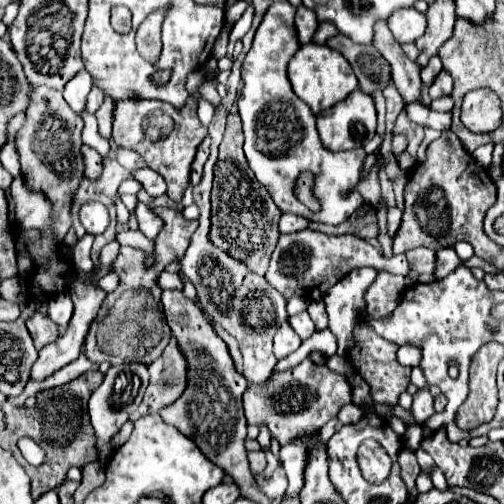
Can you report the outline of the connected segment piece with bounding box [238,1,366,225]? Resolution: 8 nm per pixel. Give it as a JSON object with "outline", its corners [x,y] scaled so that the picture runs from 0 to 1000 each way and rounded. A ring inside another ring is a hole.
{"outline":[[[571,2],[540,6],[504,69],[500,97],[480,125],[484,177],[472,192],[472,228],[480,232],[488,272],[484,304],[492,315],[492,331],[504,339],[512,363],[532,375],[536,391],[560,423],[599,427],[631,442],[675,446],[722,403],[722,391],[714,383],[694,383],[690,391],[679,391],[679,383],[702,375],[714,359],[726,300],[718,292],[687,304],[655,304],[651,296],[643,296],[627,260],[623,224],[579,181],[575,161],[567,153],[567,133],[595,93],[583,54],[583,22],[587,18]],[[599,339],[623,343],[619,379],[639,407],[631,423],[619,423],[579,383],[583,355]]]}

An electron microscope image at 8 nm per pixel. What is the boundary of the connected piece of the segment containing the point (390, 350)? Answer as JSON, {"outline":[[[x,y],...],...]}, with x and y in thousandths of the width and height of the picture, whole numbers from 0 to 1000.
{"outline":[[[710,649],[702,657],[706,665],[706,685],[694,692],[694,712],[698,712],[698,724],[702,732],[718,744],[718,752],[738,764],[738,788],[750,796],[750,800],[790,800],[790,788],[798,776],[806,776],[810,760],[813,760],[813,728],[798,728],[790,716],[786,716],[786,696],[790,696],[790,685],[758,673],[754,665],[746,665],[734,649]]]}

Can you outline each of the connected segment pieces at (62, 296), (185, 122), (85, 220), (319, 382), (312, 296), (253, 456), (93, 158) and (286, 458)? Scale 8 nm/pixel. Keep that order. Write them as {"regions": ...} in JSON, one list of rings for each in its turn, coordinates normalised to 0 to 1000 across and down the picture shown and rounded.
{"regions":[[[[135,577],[99,585],[99,593],[95,593],[95,601],[99,601],[99,609],[95,609],[95,629],[99,629],[111,645],[131,645],[145,625],[147,603],[143,599]]],[[[377,192],[361,216],[349,216],[321,200],[230,200],[226,204],[226,252],[222,252],[222,276],[250,292],[270,300],[290,327],[325,351],[333,367],[333,387],[357,403],[365,375],[377,367],[377,327],[389,312],[393,288],[409,272],[409,252],[393,240],[389,228],[389,200]]],[[[171,399],[171,403],[163,403],[155,427],[159,427],[163,450],[175,462],[183,462],[183,466],[194,466],[194,462],[202,462],[214,450],[214,419],[194,399]]],[[[603,712],[591,728],[548,744],[520,768],[492,768],[484,780],[484,815],[492,839],[528,839],[540,867],[548,867],[556,883],[575,879],[599,859],[631,855],[663,823],[671,823],[687,800],[698,800],[690,752],[667,736],[655,736],[647,724],[623,724],[615,712]]],[[[603,454],[575,466],[556,466],[528,538],[528,554],[563,585],[563,593],[595,585],[607,597],[631,597],[663,562],[671,562],[690,538],[706,530],[742,530],[746,538],[770,538],[778,546],[806,546],[813,534],[802,506],[762,510],[746,490],[706,466],[659,470],[635,458]]],[[[520,893],[512,897],[492,897],[490,907],[502,940],[516,940],[526,931],[530,915],[526,899]]],[[[163,288],[163,308],[167,308],[167,323],[171,323],[171,351],[190,355],[202,339],[202,312],[175,288]]],[[[567,883],[567,887],[556,887],[556,911],[560,911],[560,927],[567,931],[567,942],[571,942],[571,970],[567,978],[595,978],[603,954],[599,954],[599,935],[603,935],[603,923],[607,923],[607,911],[611,911],[611,899],[603,891],[603,883]]]]}

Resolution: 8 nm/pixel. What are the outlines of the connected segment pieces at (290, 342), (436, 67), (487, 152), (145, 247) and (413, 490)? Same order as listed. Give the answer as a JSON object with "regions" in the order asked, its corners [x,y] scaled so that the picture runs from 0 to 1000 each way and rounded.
{"regions":[[[[567,637],[567,641],[560,641],[560,645],[552,649],[552,657],[548,657],[548,665],[544,665],[544,704],[548,704],[552,712],[560,712],[560,708],[567,708],[571,700],[587,696],[587,692],[595,688],[595,681],[599,681],[599,673],[587,665],[587,657],[579,657],[575,641]]],[[[857,113],[857,117],[853,117],[853,125],[849,125],[845,133],[837,133],[837,141],[833,141],[833,157],[837,157],[837,165],[853,173],[853,169],[857,169],[857,161],[861,161],[861,153],[865,153],[873,141],[877,141],[873,113]]],[[[964,284],[964,288],[956,288],[956,292],[948,292],[937,308],[940,308],[940,315],[956,327],[956,331],[972,331],[972,323],[976,323],[976,296],[980,296],[980,288],[976,284]]],[[[258,454],[236,460],[230,470],[240,488],[262,488],[284,496],[288,502],[288,528],[296,530],[306,520],[306,480],[294,474],[276,454],[262,458]]],[[[806,887],[798,889],[788,903],[788,915],[796,925],[796,948],[810,966],[812,992],[821,994],[827,986],[823,980],[831,980],[823,954],[835,938],[821,895]]]]}

